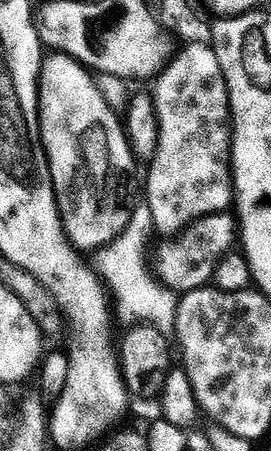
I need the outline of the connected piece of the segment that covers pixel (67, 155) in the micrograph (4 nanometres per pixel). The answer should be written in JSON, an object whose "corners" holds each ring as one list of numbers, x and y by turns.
{"corners":[[56,51,51,55,45,56,44,65,40,68,38,96,40,99,40,108,38,110,40,140,44,143,44,156,48,159,46,172,50,178,50,189,53,189,51,192,54,194,57,207,60,209,60,219,64,227,64,233,68,237,68,244,80,251,85,251,84,249,91,249,91,251,100,250,104,246,108,246,108,244,128,226,132,218,132,210,138,201,138,198,135,197,136,168,138,168,138,162,136,156,132,154,132,148,128,145,128,135,125,126,122,124,121,118,120,121,116,118,116,116,118,116,117,110,112,109,106,103,97,78,81,65,75,57,63,51]]}

